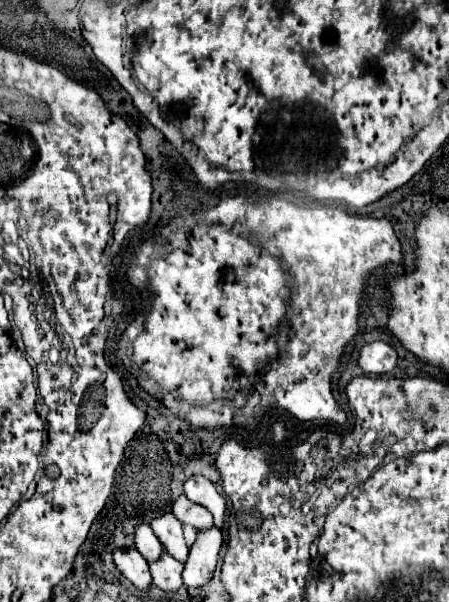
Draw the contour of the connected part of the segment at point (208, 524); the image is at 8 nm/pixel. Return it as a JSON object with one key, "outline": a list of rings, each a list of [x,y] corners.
{"outline":[[[184,494],[174,502],[172,514],[174,514],[182,524],[194,526],[198,532],[212,528],[212,514],[210,514],[204,506],[198,506],[198,504],[190,502]]]}

